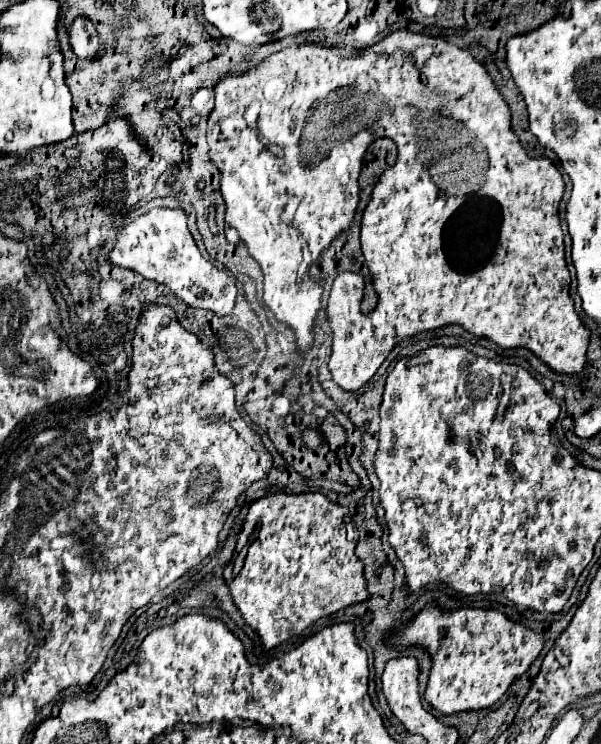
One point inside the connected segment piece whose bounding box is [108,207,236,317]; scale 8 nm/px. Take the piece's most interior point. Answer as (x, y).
(158, 245)

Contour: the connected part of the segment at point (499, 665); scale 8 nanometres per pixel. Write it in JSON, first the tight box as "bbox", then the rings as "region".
{"bbox":[398,605,544,713],"region":[[[434,605],[424,607],[414,621],[404,627],[398,641],[400,649],[408,645],[424,645],[428,653],[432,655],[432,671],[430,671],[430,679],[428,679],[428,687],[424,695],[426,695],[426,701],[442,713],[492,707],[506,693],[510,681],[520,677],[532,665],[532,661],[540,655],[542,643],[544,639],[540,633],[534,633],[526,629],[524,625],[512,623],[500,611],[482,609],[482,613],[476,613],[476,609],[460,609],[460,611],[442,613]]]}

